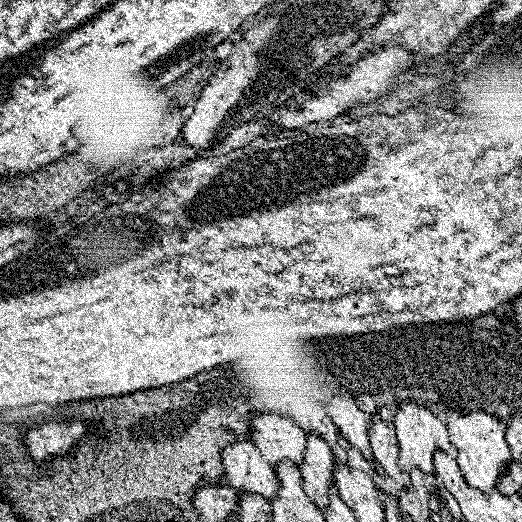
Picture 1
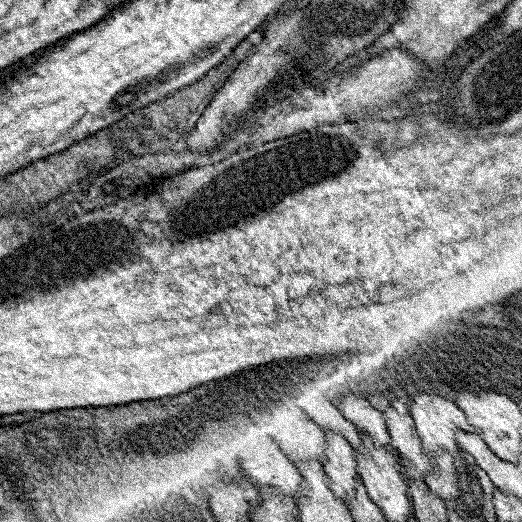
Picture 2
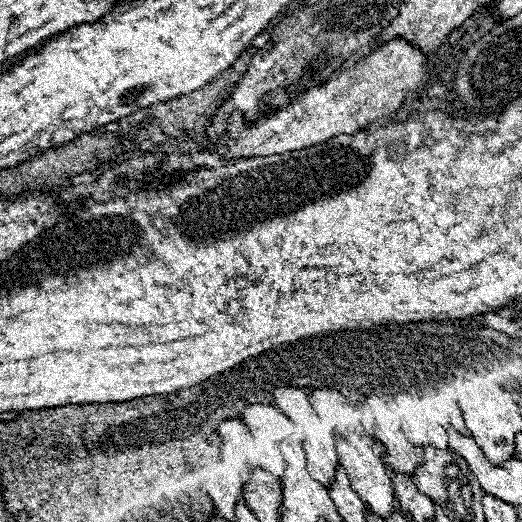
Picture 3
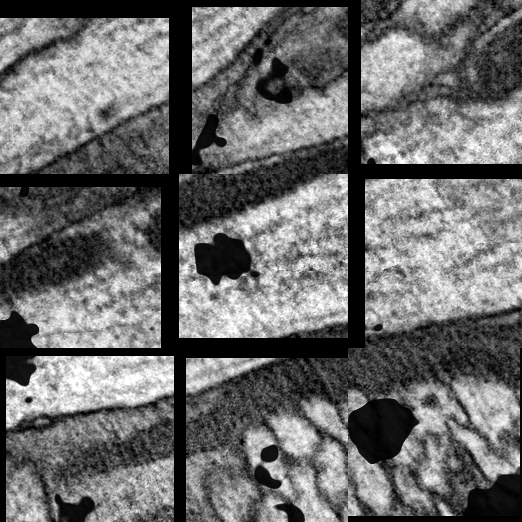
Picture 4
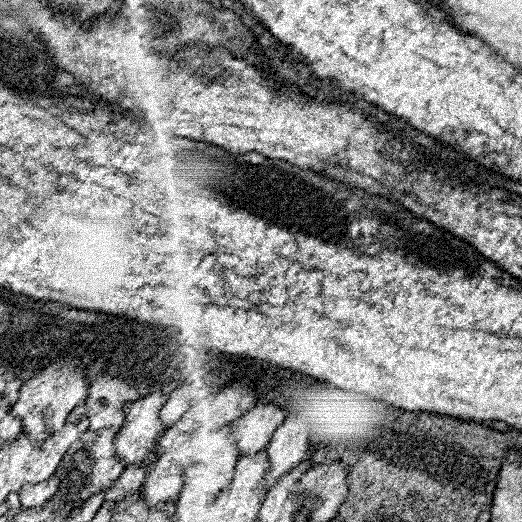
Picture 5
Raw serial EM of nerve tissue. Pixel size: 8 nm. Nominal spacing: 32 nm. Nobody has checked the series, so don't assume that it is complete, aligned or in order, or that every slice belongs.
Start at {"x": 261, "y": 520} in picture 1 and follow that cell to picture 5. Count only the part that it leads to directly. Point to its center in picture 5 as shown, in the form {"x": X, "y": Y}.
{"x": 281, "y": 503}

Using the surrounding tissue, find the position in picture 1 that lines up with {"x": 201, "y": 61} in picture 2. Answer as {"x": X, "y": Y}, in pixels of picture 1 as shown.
{"x": 184, "y": 59}

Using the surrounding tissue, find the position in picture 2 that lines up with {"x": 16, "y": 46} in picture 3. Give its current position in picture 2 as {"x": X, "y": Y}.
{"x": 7, "y": 60}

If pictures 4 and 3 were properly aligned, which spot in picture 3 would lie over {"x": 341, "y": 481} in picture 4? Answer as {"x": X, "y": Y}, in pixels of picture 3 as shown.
{"x": 326, "y": 453}

